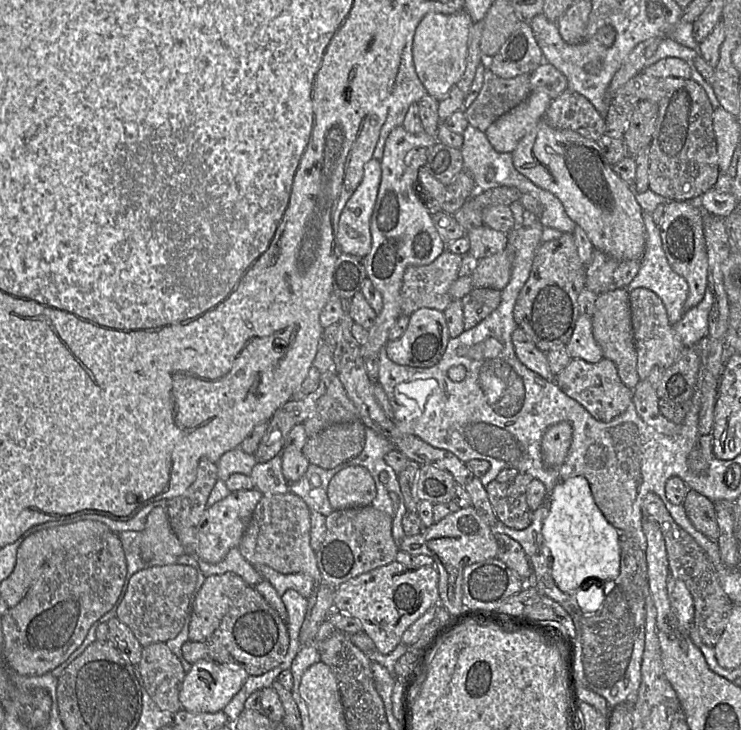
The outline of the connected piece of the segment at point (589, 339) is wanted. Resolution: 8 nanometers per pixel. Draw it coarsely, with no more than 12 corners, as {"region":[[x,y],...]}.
{"region":[[580,315],[565,345],[571,359],[603,359],[592,320]]}

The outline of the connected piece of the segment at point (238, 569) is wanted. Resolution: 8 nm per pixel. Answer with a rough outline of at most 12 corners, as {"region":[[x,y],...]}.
{"region":[[232,548],[223,561],[212,564],[198,558],[205,577],[235,573],[248,586],[266,581]]}

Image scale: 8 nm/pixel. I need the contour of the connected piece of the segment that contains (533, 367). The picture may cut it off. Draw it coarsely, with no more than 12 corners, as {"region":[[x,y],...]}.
{"region":[[520,328],[513,332],[517,358],[525,367],[554,382],[548,352],[538,349]]}

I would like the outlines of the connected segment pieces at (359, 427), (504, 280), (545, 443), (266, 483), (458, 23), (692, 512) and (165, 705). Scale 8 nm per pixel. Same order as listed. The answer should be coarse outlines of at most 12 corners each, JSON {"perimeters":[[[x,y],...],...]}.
{"perimeters":[[[360,420],[308,437],[310,464],[333,469],[362,452]],[[513,247],[481,259],[473,288],[503,290],[511,278]],[[568,422],[547,429],[541,442],[546,467],[564,463],[571,446]],[[281,456],[256,463],[250,473],[263,495],[290,493]],[[463,9],[428,13],[414,68],[438,101],[463,75],[472,24]],[[689,490],[682,504],[694,527],[717,541],[714,501]],[[158,642],[143,647],[136,676],[164,712],[183,709],[181,660]]]}

